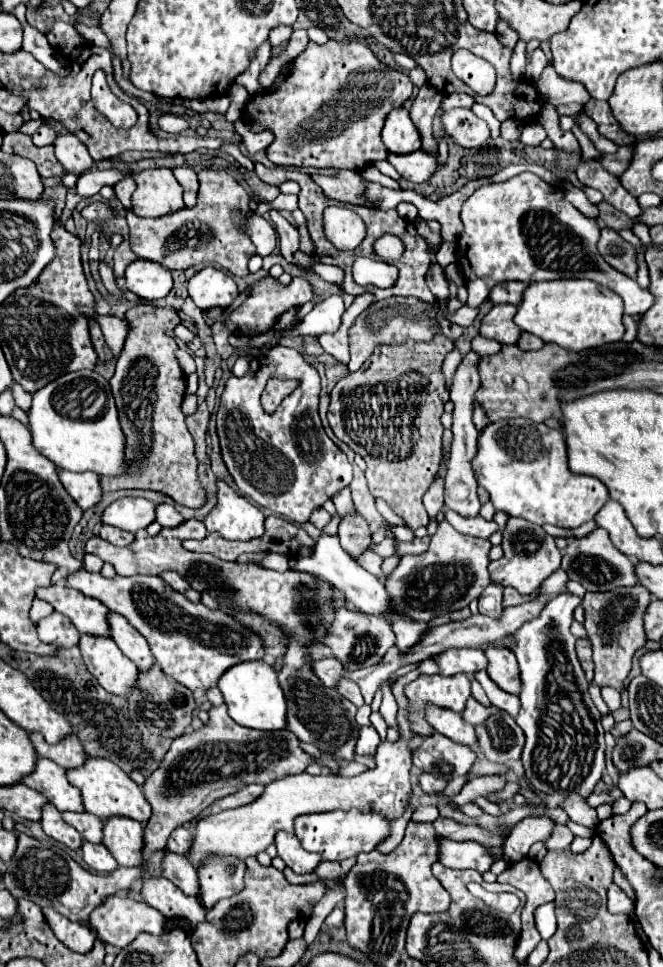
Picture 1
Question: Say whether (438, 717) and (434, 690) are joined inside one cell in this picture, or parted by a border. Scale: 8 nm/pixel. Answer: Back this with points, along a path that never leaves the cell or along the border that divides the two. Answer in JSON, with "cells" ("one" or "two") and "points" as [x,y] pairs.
{"cells":"two","points":[[435,732],[433,726],[426,719],[426,711],[429,706],[446,708],[453,712],[462,713]]}

